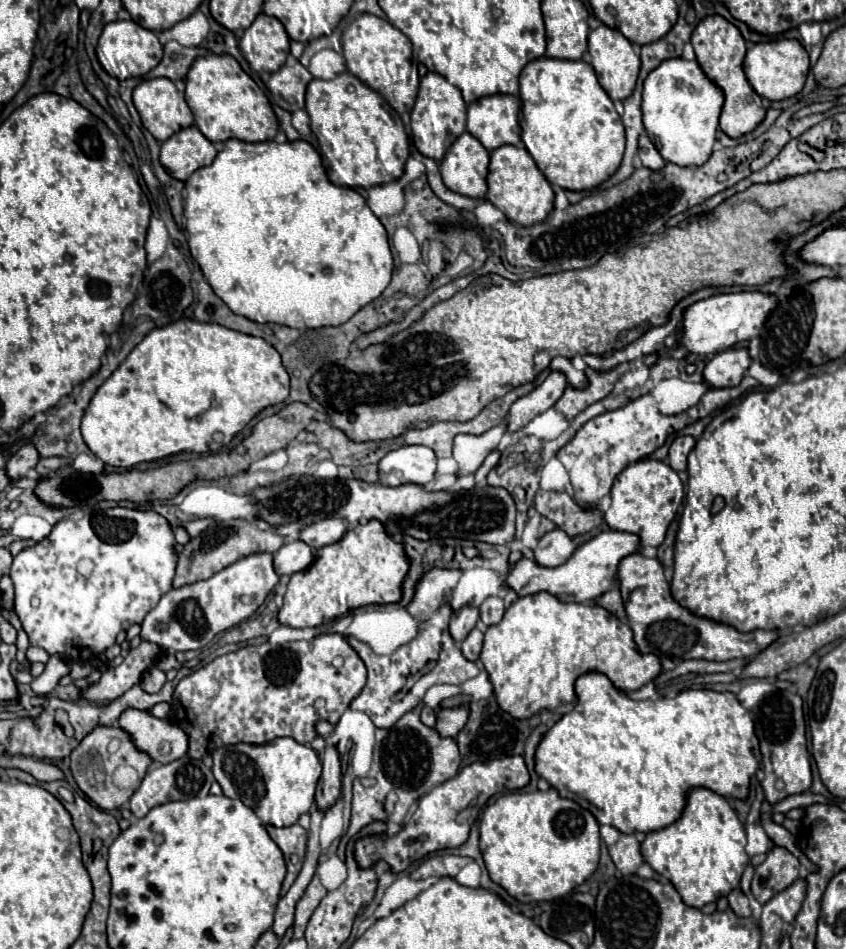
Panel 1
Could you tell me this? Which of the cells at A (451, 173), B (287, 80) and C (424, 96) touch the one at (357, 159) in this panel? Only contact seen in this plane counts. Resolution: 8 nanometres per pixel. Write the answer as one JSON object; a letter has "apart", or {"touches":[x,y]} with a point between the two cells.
{"A":"apart","B":{"touches":[305,92]},"C":{"touches":[409,135]}}

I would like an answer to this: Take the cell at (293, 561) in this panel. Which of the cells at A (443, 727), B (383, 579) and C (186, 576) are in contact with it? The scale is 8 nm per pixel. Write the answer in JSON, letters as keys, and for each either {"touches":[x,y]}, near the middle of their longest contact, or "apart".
{"A":"apart","B":{"touches":[305,567]},"C":{"touches":[277,549]}}

